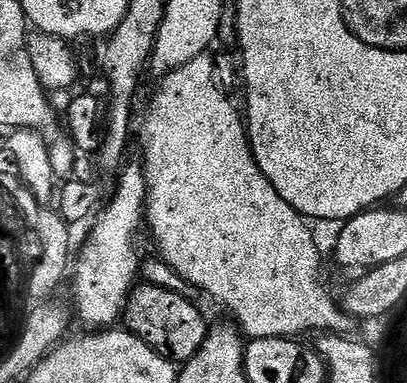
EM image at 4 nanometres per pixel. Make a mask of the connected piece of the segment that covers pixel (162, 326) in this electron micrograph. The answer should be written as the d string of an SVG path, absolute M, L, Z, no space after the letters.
M140 282L131 288L131 294L127 297L127 306L123 309L121 319L126 330L132 335L145 341L166 359L182 365L195 356L197 349L201 349L209 330L206 317L194 306L196 304L184 295Z

